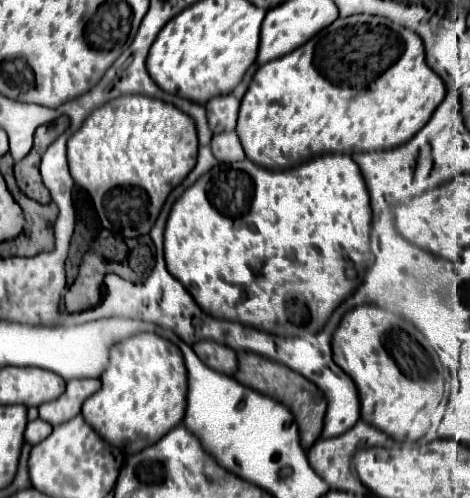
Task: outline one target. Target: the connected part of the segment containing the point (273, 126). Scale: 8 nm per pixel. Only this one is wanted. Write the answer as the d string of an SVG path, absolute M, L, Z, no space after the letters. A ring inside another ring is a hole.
M382 16L338 18L294 52L262 64L240 106L238 136L246 158L270 170L298 166L322 152L388 150L408 142L444 100L444 80L426 64L422 38Z

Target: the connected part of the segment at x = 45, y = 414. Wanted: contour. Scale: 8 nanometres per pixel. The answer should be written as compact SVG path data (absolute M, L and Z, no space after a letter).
M84 378L84 380L70 380L66 384L66 390L60 398L52 400L52 402L44 402L38 410L40 410L40 418L46 420L48 424L56 426L62 424L70 418L74 418L76 414L80 414L80 408L84 404L84 400L88 396L92 396L94 392L100 390L100 380L98 378Z

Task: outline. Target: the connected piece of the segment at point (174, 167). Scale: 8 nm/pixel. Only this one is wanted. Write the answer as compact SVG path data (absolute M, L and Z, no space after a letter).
M142 94L120 96L96 108L84 120L80 130L74 132L68 140L68 164L74 182L90 194L102 226L122 238L136 238L150 232L168 194L194 168L196 156L198 156L198 136L194 120L188 118L188 114L184 114L182 110L178 110L174 104Z

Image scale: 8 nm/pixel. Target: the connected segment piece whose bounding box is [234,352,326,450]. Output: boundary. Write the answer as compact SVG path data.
M238 352L238 370L234 372L234 378L240 384L244 384L260 394L272 396L274 400L284 404L294 414L294 418L298 422L300 440L302 440L302 446L306 450L318 440L318 436L322 432L322 420L326 414L326 398L310 380L306 380L304 376L300 376L298 372L290 370L284 364L278 364L274 360L268 360L264 356L252 354L252 352Z

